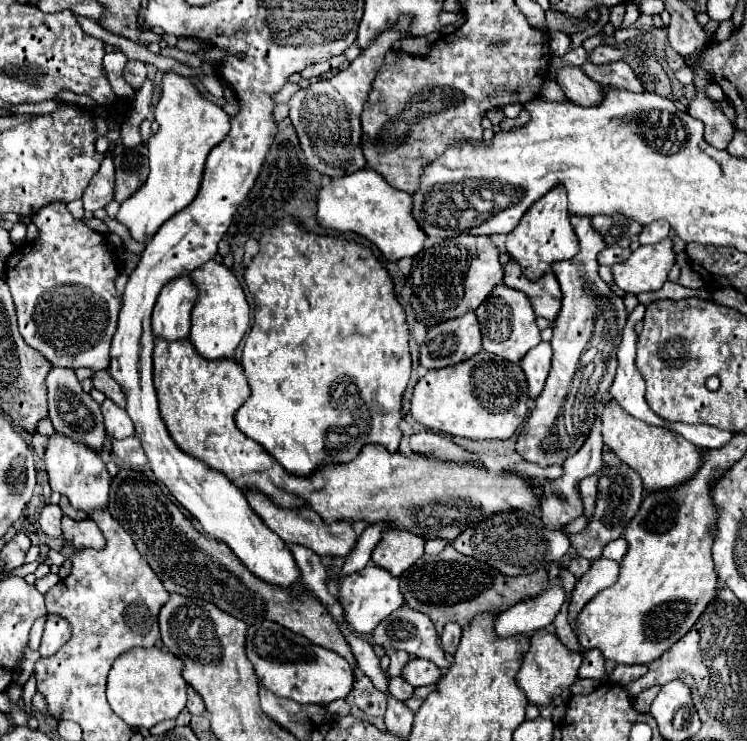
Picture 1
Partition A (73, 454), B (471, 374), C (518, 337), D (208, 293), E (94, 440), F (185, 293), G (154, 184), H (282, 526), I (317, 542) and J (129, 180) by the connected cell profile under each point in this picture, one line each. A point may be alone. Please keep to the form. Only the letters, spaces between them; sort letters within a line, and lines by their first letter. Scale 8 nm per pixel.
A
B
C
D
E
F
G
H I
J

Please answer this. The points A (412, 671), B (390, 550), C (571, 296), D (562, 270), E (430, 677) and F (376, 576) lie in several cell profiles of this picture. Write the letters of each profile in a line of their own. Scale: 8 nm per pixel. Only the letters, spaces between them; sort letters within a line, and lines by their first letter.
A E
B
C D
F

